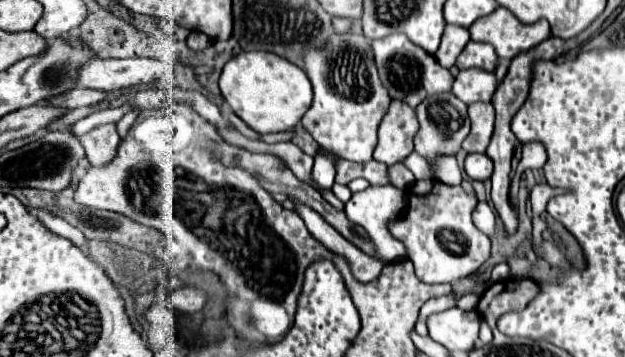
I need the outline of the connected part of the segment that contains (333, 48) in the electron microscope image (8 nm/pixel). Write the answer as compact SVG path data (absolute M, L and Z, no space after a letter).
M358 32L334 34L326 48L308 50L304 56L306 74L314 86L314 102L300 120L314 140L326 150L352 162L372 160L378 140L378 126L388 112L390 96L384 90L368 38Z

